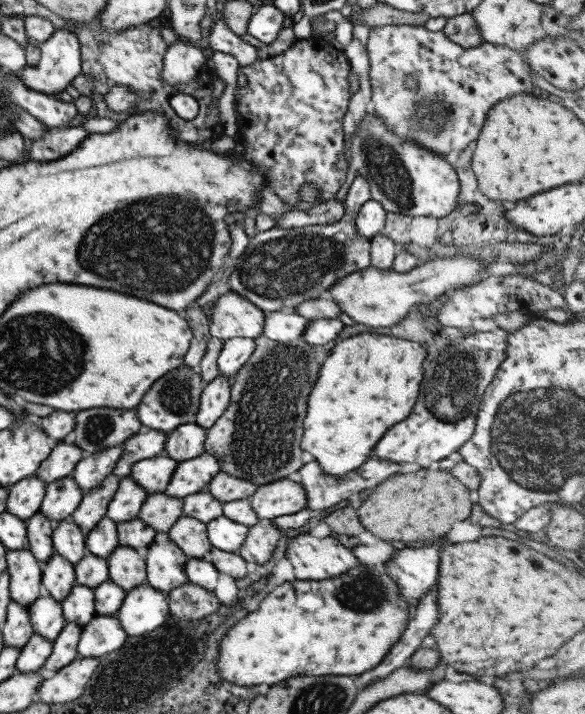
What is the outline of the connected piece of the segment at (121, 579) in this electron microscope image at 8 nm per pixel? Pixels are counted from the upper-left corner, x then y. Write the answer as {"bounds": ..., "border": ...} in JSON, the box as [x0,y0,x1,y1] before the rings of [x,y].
{"bounds":[106,547,146,593],"border":[[[115,547],[106,562],[108,580],[119,585],[125,593],[146,583],[145,562],[133,548]]]}

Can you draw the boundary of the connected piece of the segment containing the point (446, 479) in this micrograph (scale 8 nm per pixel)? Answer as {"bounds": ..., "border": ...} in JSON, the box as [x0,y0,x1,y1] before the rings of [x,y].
{"bounds":[355,470,471,545],"border":[[[417,470],[417,472],[405,474],[393,474],[389,478],[385,478],[375,490],[373,494],[369,494],[369,498],[365,498],[363,502],[355,508],[359,522],[363,525],[364,530],[369,530],[373,536],[377,536],[378,540],[400,540],[406,545],[415,543],[425,543],[427,538],[443,537],[445,532],[451,528],[451,524],[456,520],[465,520],[471,512],[471,500],[469,500],[469,489],[461,482],[457,481],[451,473],[444,470]]]}

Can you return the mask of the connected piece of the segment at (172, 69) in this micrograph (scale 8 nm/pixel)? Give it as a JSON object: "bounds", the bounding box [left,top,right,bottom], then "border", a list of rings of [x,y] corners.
{"bounds":[161,38,208,86],"border":[[[179,38],[167,46],[163,55],[161,80],[169,86],[187,84],[195,79],[208,63],[208,58],[189,42]]]}

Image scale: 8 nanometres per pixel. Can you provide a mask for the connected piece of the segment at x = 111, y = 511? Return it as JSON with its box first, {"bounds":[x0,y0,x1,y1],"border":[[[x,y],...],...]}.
{"bounds":[105,476,147,523],"border":[[[129,476],[122,477],[118,482],[117,490],[107,505],[105,517],[115,523],[135,519],[142,500],[146,496],[147,492],[137,486]]]}

